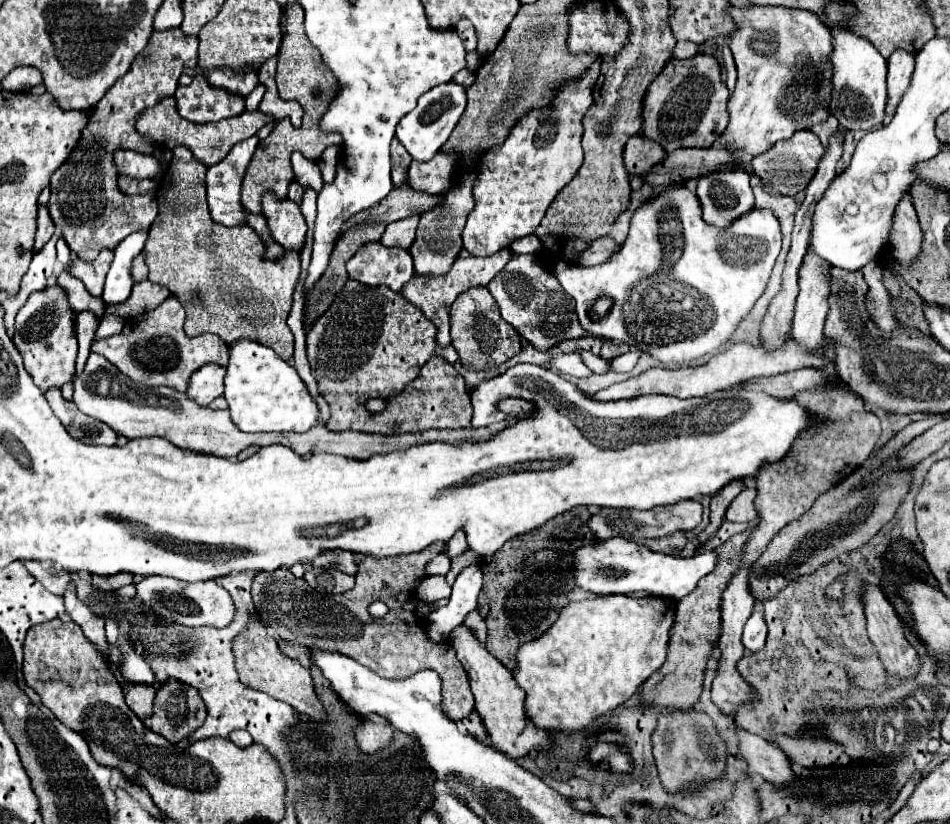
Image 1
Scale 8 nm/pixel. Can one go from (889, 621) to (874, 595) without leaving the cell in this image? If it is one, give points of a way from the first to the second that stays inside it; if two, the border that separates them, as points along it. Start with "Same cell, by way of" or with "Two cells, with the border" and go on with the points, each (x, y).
Same cell, by way of (883, 608)

